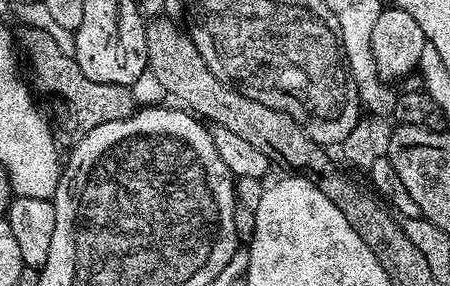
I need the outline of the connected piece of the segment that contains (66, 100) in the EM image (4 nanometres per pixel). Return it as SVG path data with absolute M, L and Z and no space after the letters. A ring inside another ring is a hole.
M29 28L24 37L24 45L28 48L28 61L36 72L35 88L46 96L56 96L56 117L60 125L68 133L83 135L94 131L102 123L124 121L134 112L132 105L133 90L127 85L111 85L110 83L94 83L94 79L86 79L78 67L75 56L69 55L58 47L54 35L39 28Z

